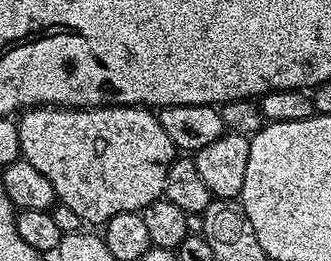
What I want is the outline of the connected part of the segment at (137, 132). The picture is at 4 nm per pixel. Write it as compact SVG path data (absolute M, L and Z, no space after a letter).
M38 105L26 110L16 120L19 129L21 158L25 159L55 189L58 200L67 209L79 213L82 224L104 225L119 213L144 211L156 199L165 194L167 169L171 169L175 148L171 137L159 125L156 114L150 108L140 107L51 107Z

